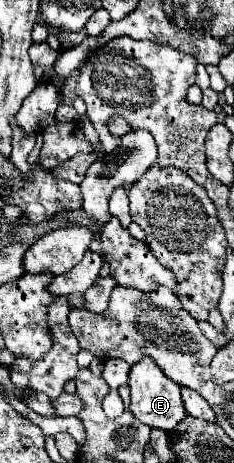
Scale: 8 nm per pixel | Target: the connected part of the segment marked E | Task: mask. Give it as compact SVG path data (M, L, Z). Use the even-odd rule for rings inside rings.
M144 357L136 365L132 365L128 385L130 385L130 399L132 399L130 411L144 425L158 427L164 431L174 431L174 427L178 427L178 423L188 415L186 409L182 407L182 393L180 393L182 387L178 383L174 383L170 377L162 375L162 371L154 363L154 359Z

